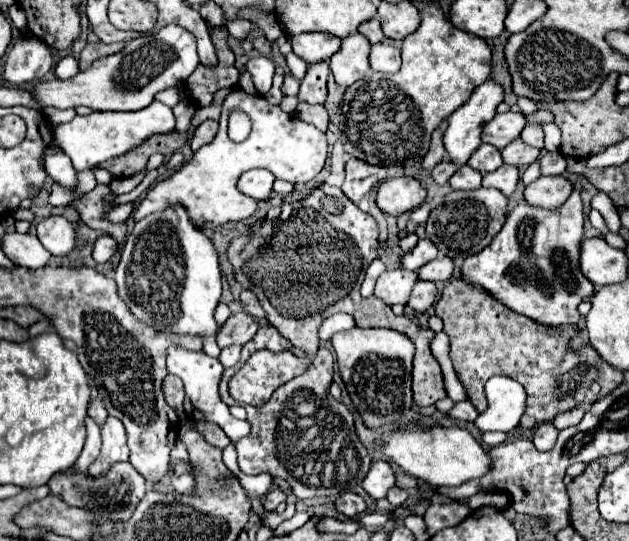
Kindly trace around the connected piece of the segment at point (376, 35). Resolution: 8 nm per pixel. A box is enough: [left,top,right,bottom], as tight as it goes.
[359,19,385,43]

